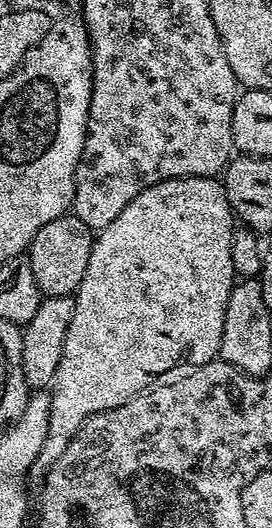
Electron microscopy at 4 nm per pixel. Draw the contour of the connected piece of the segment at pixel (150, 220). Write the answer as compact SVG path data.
M174 177L141 191L141 195L137 195L137 199L133 199L133 203L129 203L129 207L125 207L125 211L121 211L121 215L117 215L117 219L113 219L109 227L98 230L97 236L91 243L89 267L85 267L85 279L81 279L78 289L73 294L75 299L73 319L69 319L69 331L65 331L65 347L61 347L61 363L57 367L57 375L49 386L51 410L49 427L45 431L45 443L41 443L41 451L37 451L37 459L33 459L25 478L30 488L32 485L35 491L42 490L47 472L53 467L53 463L57 463L57 459L65 455L65 447L69 447L77 431L81 431L83 424L93 415L104 413L113 407L121 407L121 403L125 403L130 397L138 397L140 393L160 384L164 378L176 371L204 365L219 357L221 331L225 327L225 307L229 303L229 291L237 280L231 254L231 244L236 228L237 221L232 214L227 193L223 190L222 180L215 177Z

